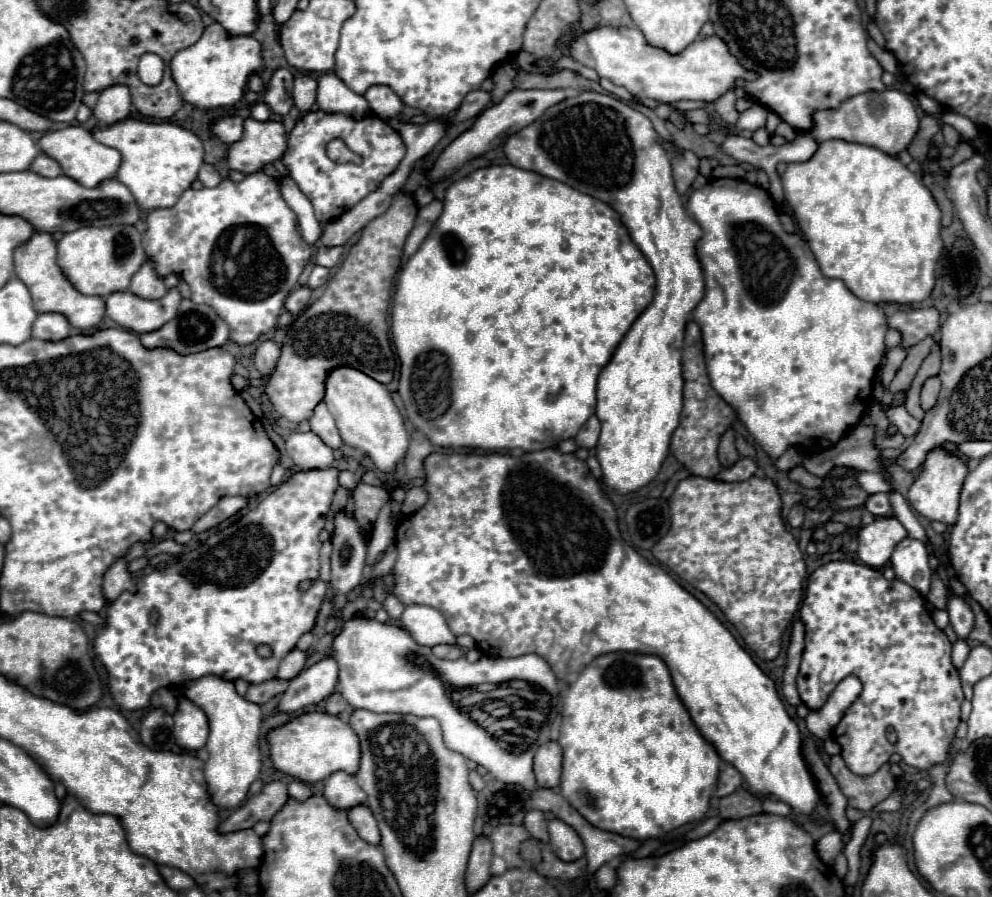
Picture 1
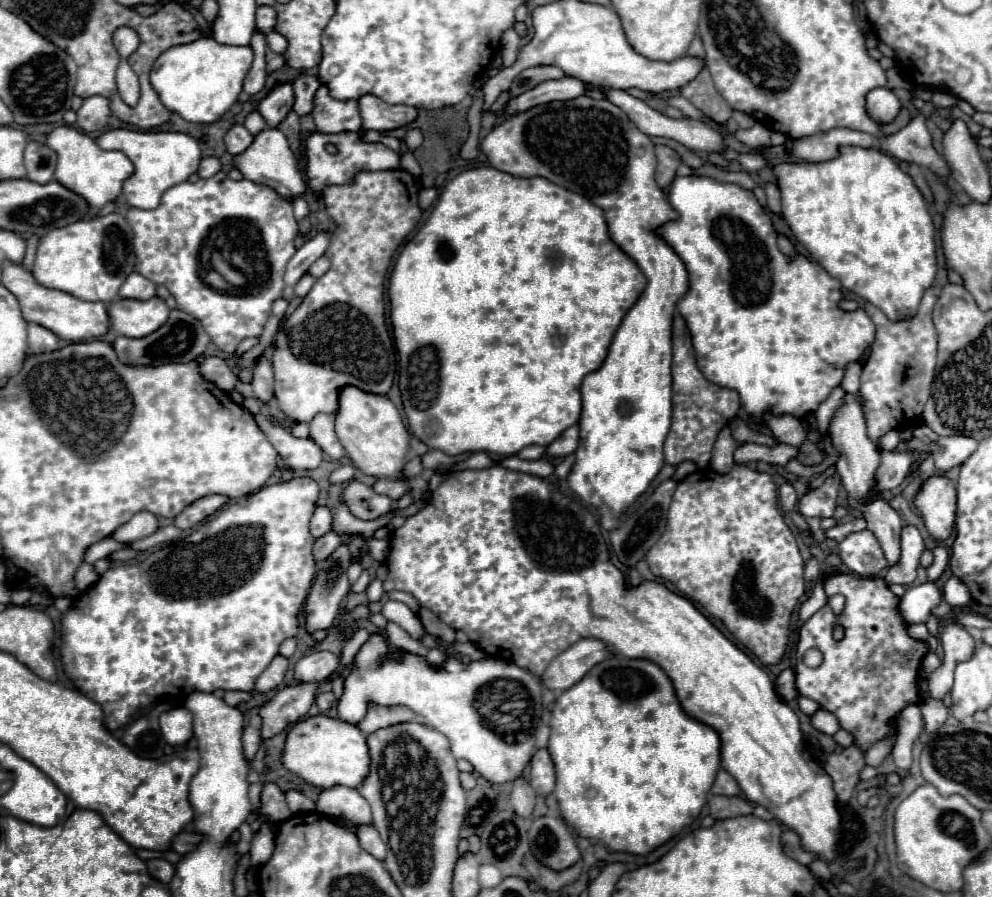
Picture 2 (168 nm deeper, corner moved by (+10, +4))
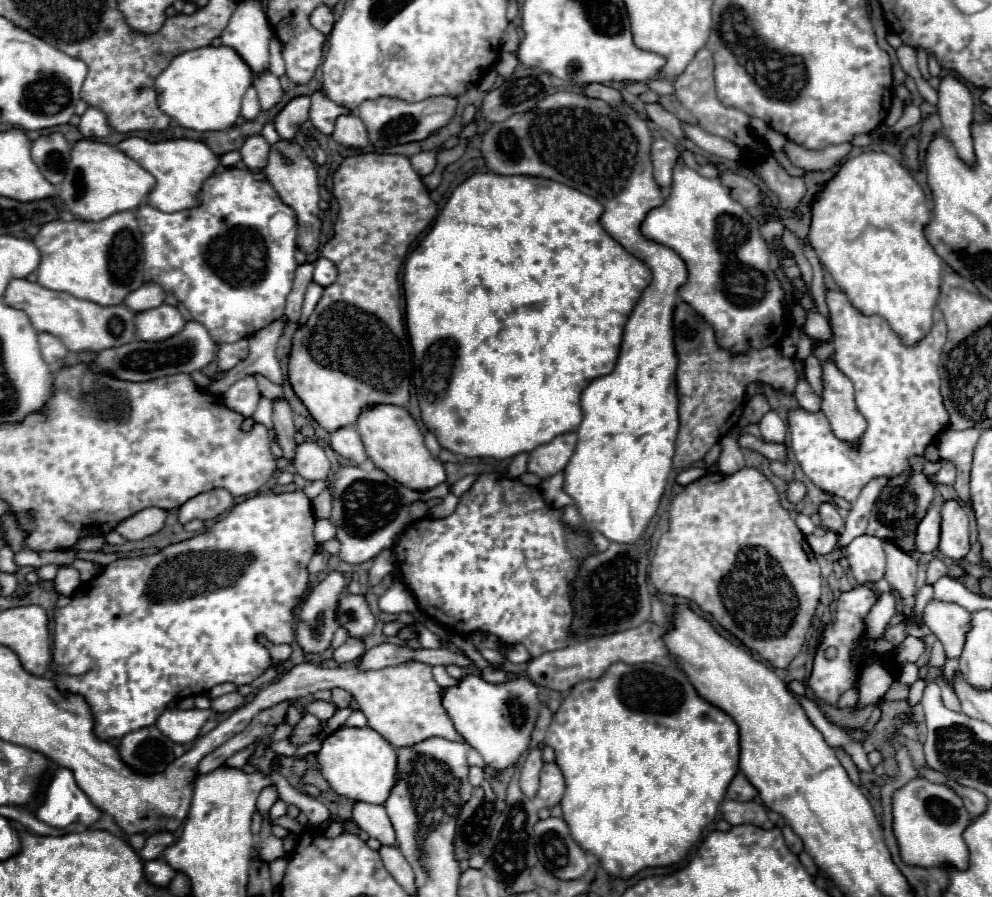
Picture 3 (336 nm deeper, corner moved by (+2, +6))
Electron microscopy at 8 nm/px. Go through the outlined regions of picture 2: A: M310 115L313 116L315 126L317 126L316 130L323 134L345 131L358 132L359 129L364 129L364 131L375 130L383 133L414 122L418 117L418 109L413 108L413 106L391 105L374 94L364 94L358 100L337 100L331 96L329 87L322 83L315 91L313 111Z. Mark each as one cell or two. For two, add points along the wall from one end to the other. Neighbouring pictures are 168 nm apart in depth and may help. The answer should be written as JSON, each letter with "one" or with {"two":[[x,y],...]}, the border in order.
{"A":{"two":[[358,100],[358,112],[362,128]]}}

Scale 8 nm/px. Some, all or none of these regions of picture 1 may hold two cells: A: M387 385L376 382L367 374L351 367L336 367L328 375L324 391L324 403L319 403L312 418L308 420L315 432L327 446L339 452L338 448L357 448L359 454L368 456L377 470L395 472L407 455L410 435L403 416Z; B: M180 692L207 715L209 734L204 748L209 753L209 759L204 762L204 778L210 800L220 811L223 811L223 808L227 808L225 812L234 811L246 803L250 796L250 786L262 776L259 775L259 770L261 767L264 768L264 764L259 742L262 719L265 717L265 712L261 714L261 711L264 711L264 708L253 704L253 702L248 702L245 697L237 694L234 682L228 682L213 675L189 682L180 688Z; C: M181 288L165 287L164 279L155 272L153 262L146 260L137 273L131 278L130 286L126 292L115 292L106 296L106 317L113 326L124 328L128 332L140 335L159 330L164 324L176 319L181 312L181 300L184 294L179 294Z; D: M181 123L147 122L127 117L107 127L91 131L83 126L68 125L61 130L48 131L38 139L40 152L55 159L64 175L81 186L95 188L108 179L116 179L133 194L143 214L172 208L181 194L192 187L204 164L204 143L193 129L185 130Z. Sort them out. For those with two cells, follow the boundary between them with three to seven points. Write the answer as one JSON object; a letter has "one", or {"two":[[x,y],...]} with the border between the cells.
{"A":{"two":[[324,403],[335,422],[338,434],[345,447]]},"B":"one","C":{"two":[[168,289],[158,299],[146,299],[128,291]]},"D":{"two":[[91,130],[98,141],[120,154],[116,178]]}}

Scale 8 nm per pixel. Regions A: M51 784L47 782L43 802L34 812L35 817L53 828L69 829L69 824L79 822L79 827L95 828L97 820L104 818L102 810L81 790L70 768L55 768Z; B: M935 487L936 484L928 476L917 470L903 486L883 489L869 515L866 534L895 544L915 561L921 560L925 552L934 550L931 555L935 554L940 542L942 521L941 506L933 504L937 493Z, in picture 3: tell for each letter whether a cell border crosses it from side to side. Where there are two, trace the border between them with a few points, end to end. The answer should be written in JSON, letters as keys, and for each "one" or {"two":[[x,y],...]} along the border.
{"A":"one","B":{"two":[[932,503],[917,525],[915,532],[916,550],[921,555]]}}

